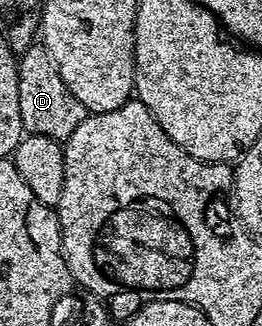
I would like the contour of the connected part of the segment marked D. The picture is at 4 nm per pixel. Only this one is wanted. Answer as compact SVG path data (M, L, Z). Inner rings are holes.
M35 42L17 57L18 89L20 90L20 118L23 129L31 136L47 136L65 142L74 133L76 126L84 122L88 115L86 107L64 86L60 70L56 70L53 58L45 44Z

